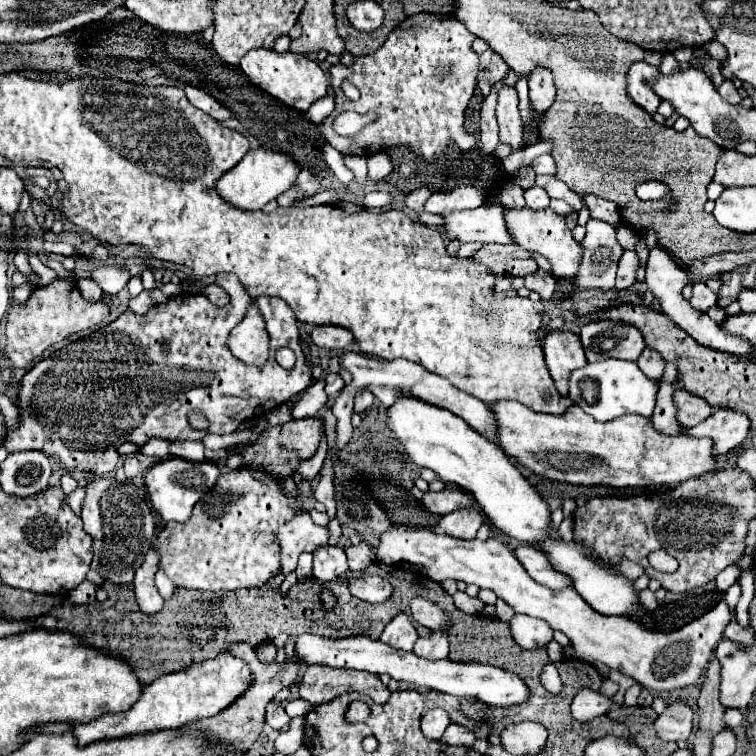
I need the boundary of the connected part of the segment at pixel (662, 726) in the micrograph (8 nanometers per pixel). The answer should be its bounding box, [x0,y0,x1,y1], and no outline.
[656,699,694,741]

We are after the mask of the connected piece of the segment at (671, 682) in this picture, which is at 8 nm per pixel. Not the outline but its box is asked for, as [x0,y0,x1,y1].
[376,525,730,693]

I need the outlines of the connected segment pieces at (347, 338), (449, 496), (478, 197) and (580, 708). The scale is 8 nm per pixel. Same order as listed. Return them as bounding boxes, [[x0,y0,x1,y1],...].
[[310,325,354,351],[422,487,474,515],[425,185,486,212],[572,689,612,721]]

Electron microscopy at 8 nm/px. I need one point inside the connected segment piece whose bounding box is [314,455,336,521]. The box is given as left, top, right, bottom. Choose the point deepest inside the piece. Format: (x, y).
(324, 493)

